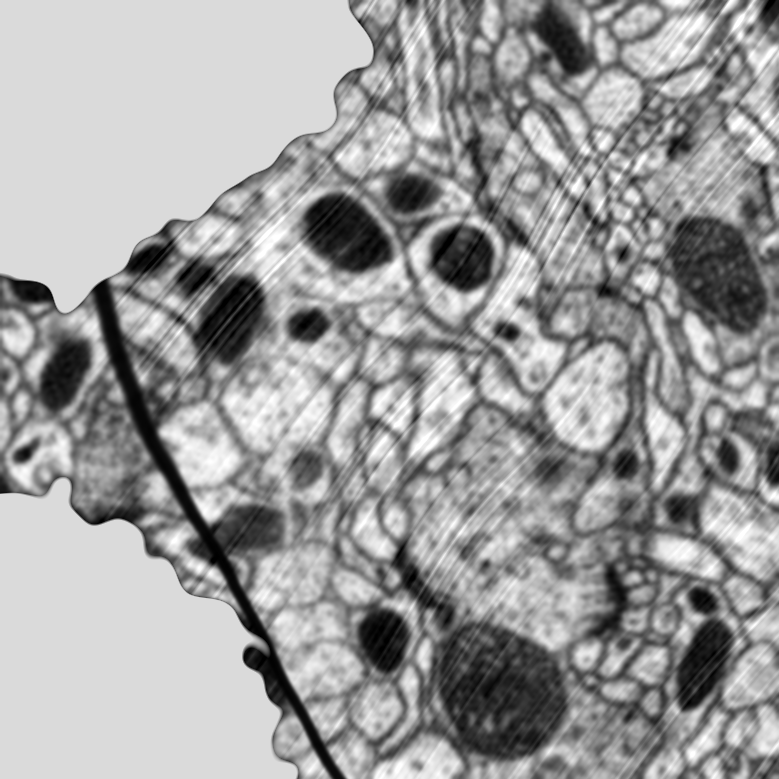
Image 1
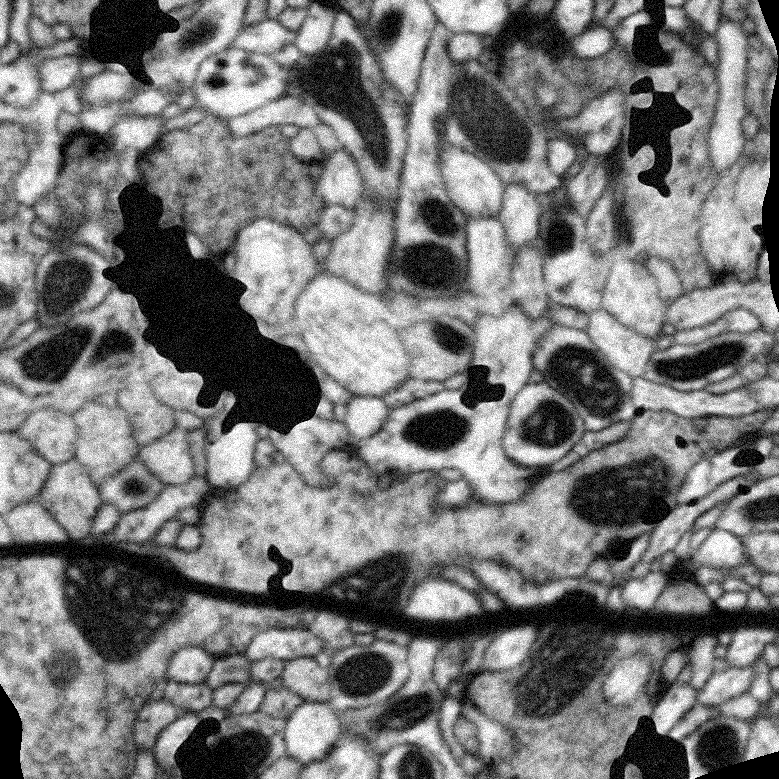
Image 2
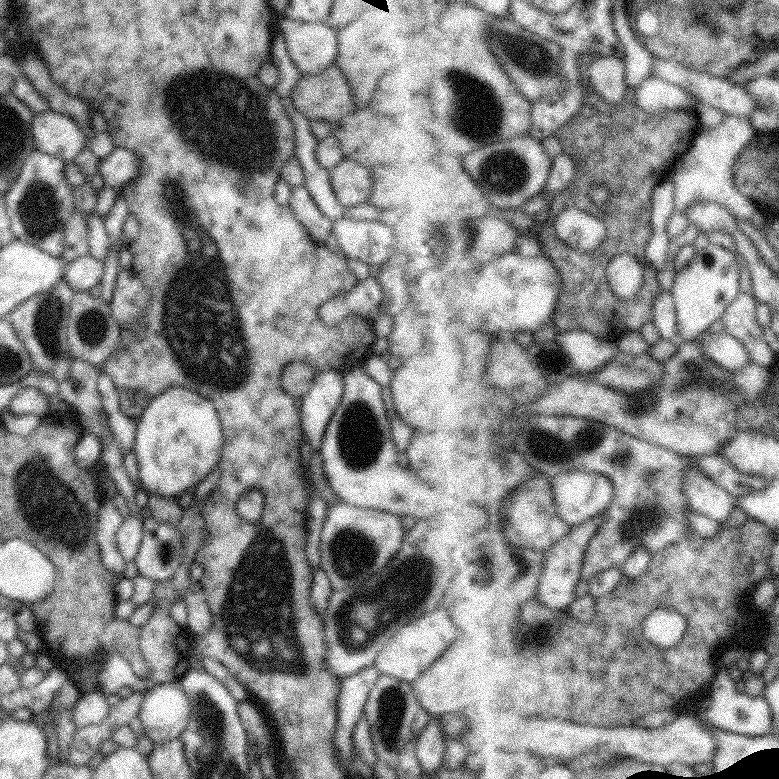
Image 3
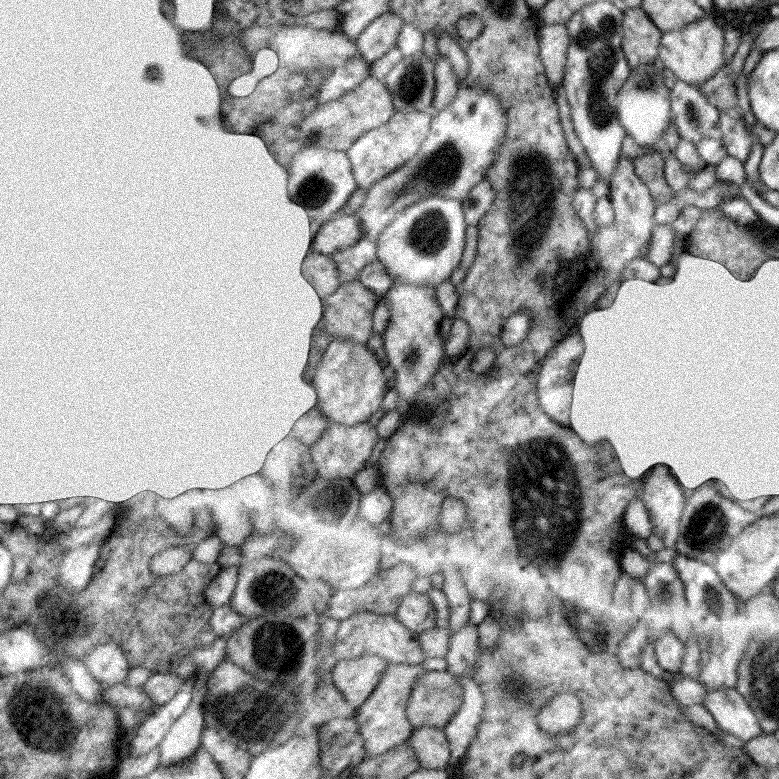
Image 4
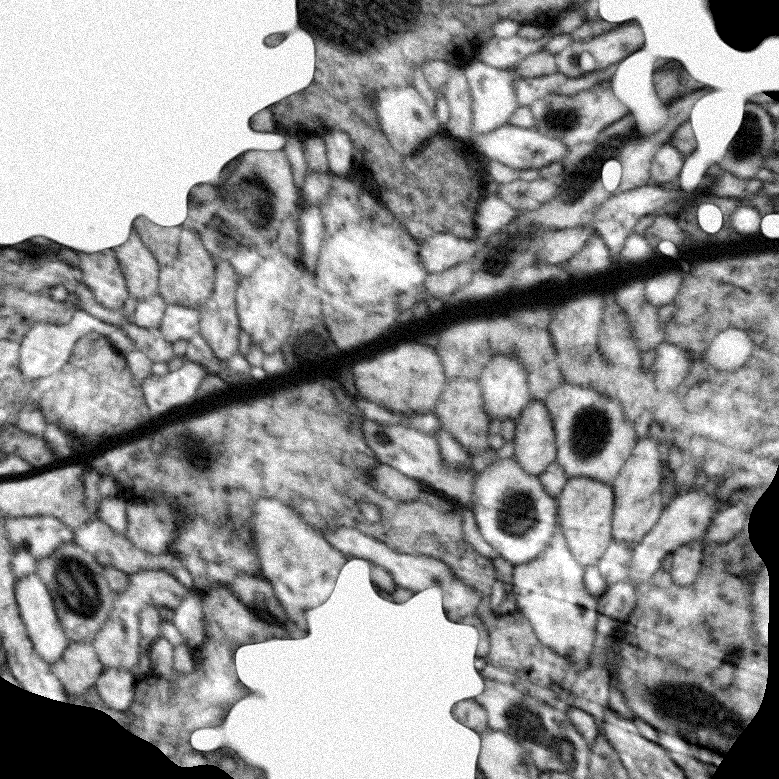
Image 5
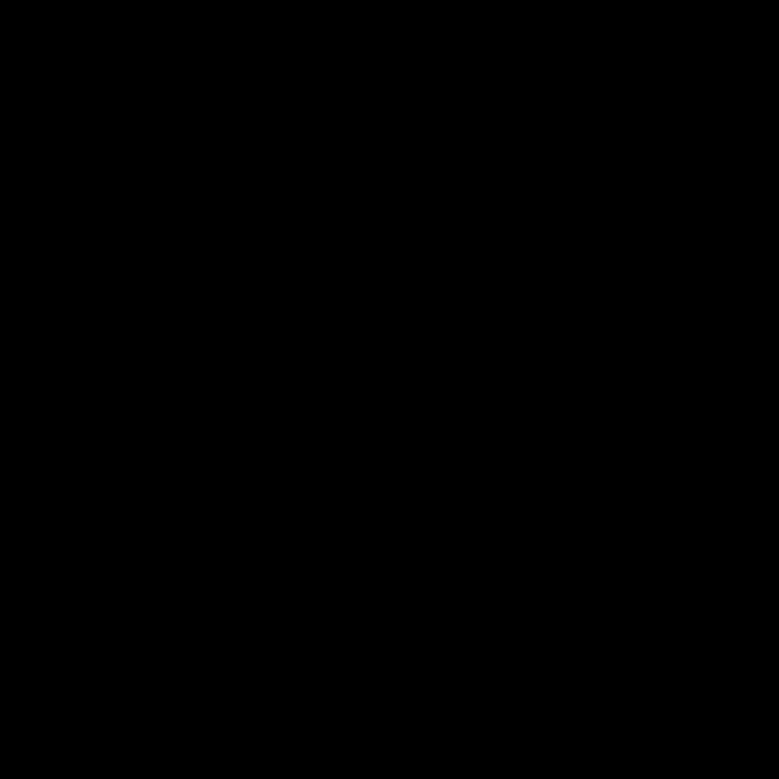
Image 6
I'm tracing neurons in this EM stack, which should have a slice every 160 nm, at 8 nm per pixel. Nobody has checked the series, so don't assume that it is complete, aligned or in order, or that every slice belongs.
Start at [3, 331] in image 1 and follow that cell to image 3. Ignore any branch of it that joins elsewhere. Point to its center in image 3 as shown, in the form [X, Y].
[725, 350]

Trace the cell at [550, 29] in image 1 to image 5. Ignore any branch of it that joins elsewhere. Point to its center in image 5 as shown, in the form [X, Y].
[550, 741]

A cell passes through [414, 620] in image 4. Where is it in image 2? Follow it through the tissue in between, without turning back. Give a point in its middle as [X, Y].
[168, 460]

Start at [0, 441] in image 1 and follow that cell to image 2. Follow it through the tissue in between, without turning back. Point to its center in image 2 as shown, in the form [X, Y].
[267, 35]

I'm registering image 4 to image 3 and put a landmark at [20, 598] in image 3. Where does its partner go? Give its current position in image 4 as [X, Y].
[773, 254]

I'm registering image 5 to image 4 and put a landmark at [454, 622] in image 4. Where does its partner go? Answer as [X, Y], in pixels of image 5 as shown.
[165, 336]

